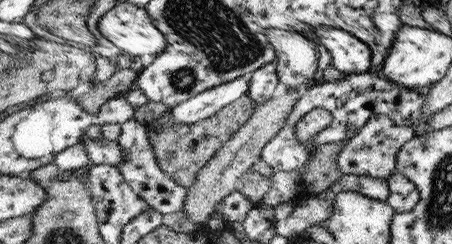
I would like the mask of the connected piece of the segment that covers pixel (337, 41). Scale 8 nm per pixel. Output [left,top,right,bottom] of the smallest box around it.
[314,27,370,75]

